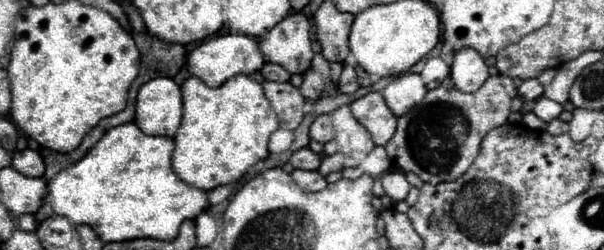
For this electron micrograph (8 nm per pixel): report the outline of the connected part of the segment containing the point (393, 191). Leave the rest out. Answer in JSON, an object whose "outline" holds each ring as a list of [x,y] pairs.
{"outline":[[[390,170],[382,176],[382,186],[384,186],[384,192],[386,196],[390,196],[392,200],[404,200],[408,196],[408,190],[410,190],[410,184],[404,176],[404,172],[400,170]]]}

